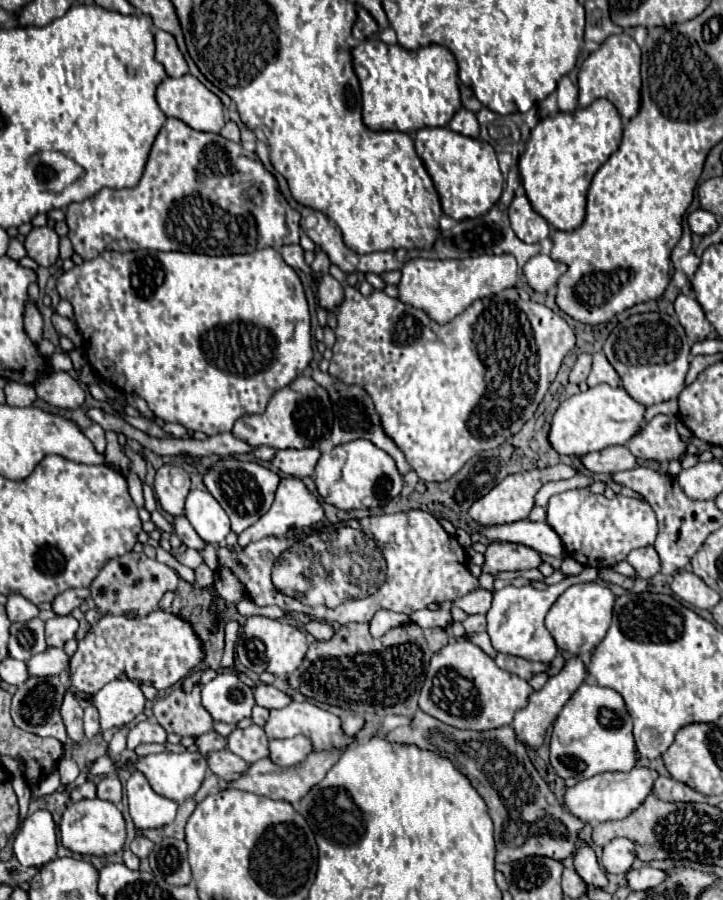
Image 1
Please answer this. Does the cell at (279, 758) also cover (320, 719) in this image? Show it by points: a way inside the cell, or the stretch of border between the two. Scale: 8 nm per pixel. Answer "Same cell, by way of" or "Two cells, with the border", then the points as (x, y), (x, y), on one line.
Two cells, with the border (270, 741), (274, 739), (289, 739), (294, 738), (298, 735), (305, 735), (311, 739), (314, 751)

